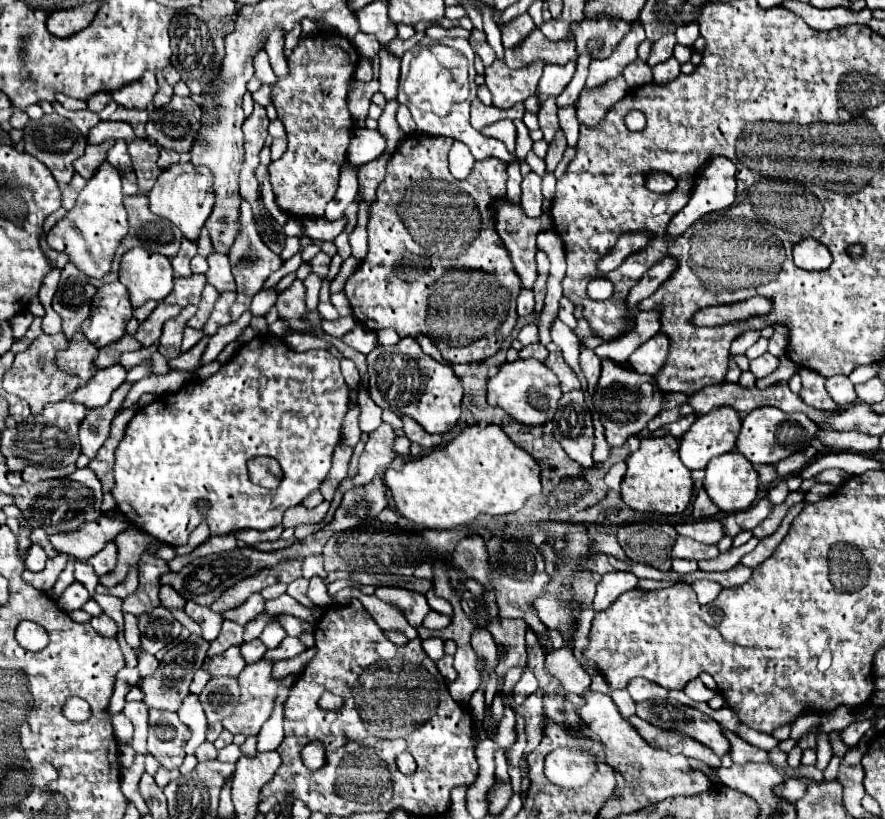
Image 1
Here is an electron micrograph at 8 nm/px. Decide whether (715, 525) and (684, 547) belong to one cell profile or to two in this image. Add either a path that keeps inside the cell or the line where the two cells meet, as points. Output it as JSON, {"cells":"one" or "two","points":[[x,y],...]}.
{"cells":"two","points":[[680,535],[691,537],[693,538],[693,540],[697,540],[697,542],[703,544],[717,545]]}

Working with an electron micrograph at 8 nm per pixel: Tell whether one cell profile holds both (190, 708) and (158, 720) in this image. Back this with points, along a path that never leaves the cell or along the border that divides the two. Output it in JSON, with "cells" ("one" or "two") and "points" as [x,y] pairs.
{"cells":"two","points":[[177,713],[177,716],[181,719],[181,722],[184,722],[190,728],[190,740],[184,747],[186,754]]}

